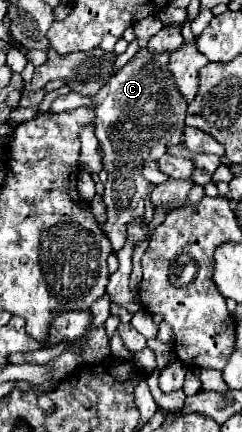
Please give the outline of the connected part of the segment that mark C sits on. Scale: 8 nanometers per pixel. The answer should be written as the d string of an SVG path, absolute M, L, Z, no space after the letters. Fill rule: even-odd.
M141 48L93 98L81 96L77 92L69 92L67 96L59 96L49 112L67 112L71 108L93 108L95 116L97 116L97 130L95 136L99 140L101 152L103 152L103 166L109 174L107 182L105 182L105 192L103 192L103 202L107 206L107 224L101 228L113 250L117 252L127 238L125 232L125 224L133 218L141 218L145 212L145 198L147 194L151 194L153 184L147 182L141 174L143 170L143 162L145 160L159 160L171 146L177 146L181 142L183 136L183 128L185 128L185 114L187 114L187 100L183 98L183 94L179 94L179 88L175 86L175 80L171 78L171 72L167 70L169 66L169 54L151 54L151 50Z

